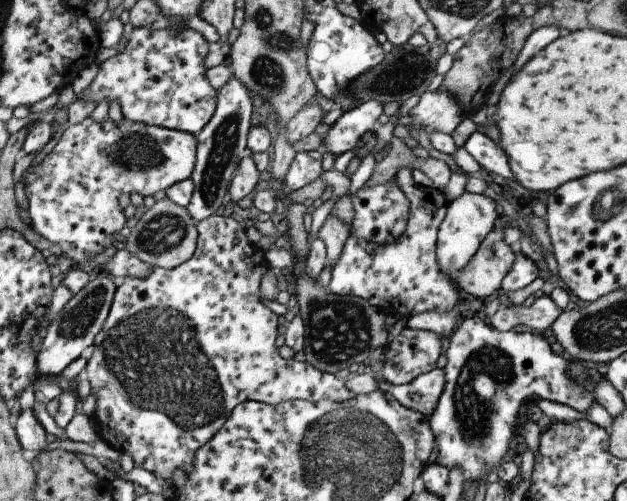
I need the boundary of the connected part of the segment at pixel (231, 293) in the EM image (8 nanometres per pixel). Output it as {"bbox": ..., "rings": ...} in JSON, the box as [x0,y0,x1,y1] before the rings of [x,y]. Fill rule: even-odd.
{"bbox":[84,213,352,479],"rings":[[[214,213],[212,216],[196,222],[199,230],[196,252],[180,266],[173,269],[152,267],[152,272],[145,277],[129,276],[117,288],[109,317],[106,319],[105,328],[97,336],[93,344],[94,350],[88,360],[84,376],[88,376],[92,385],[92,393],[96,397],[97,408],[93,414],[94,426],[99,436],[108,445],[120,453],[126,453],[134,460],[134,465],[142,467],[147,471],[170,479],[170,476],[181,469],[186,474],[191,473],[194,468],[195,458],[198,450],[212,438],[216,437],[218,431],[229,420],[233,410],[246,401],[262,401],[269,405],[276,406],[284,401],[306,399],[318,402],[323,399],[344,400],[352,393],[345,387],[344,380],[336,379],[330,373],[322,372],[308,362],[299,362],[294,359],[284,359],[280,356],[280,350],[276,348],[276,334],[280,324],[280,317],[274,310],[270,310],[260,300],[260,282],[271,272],[269,268],[268,254],[258,245],[248,240],[246,229],[235,218]]]}

